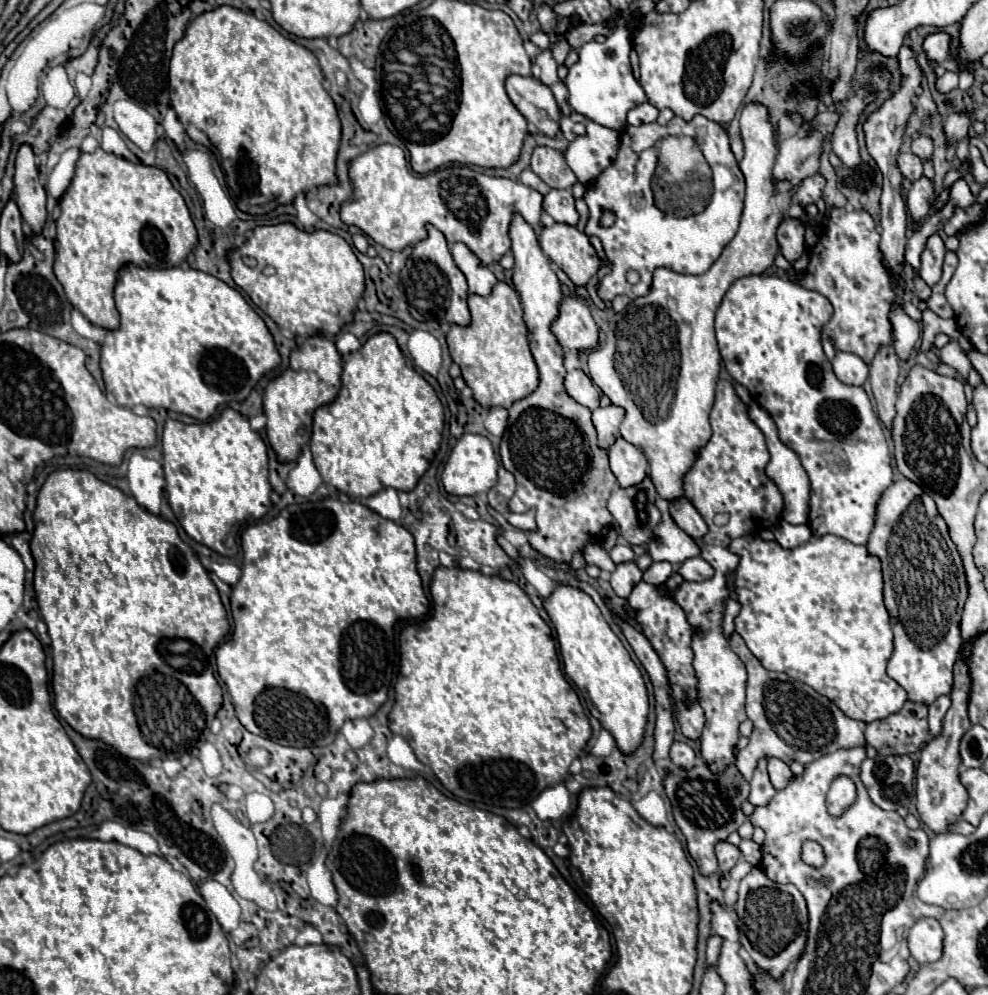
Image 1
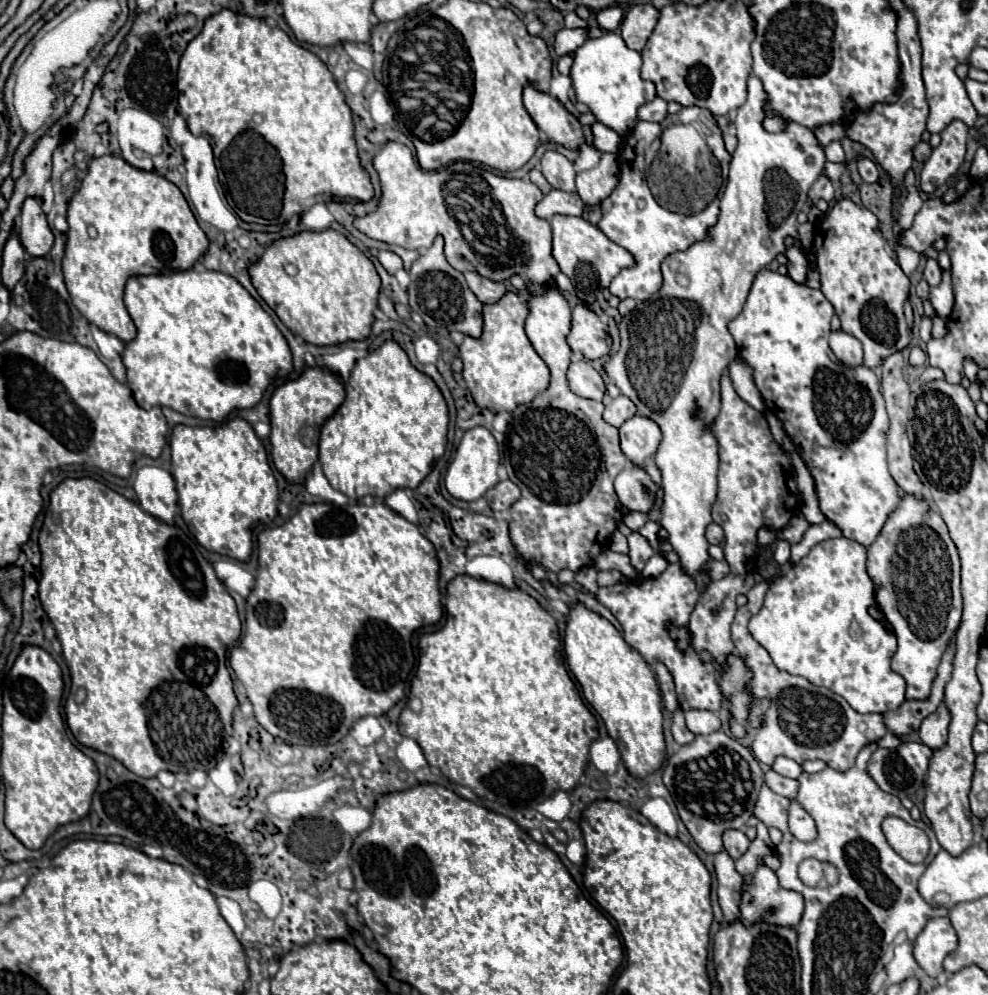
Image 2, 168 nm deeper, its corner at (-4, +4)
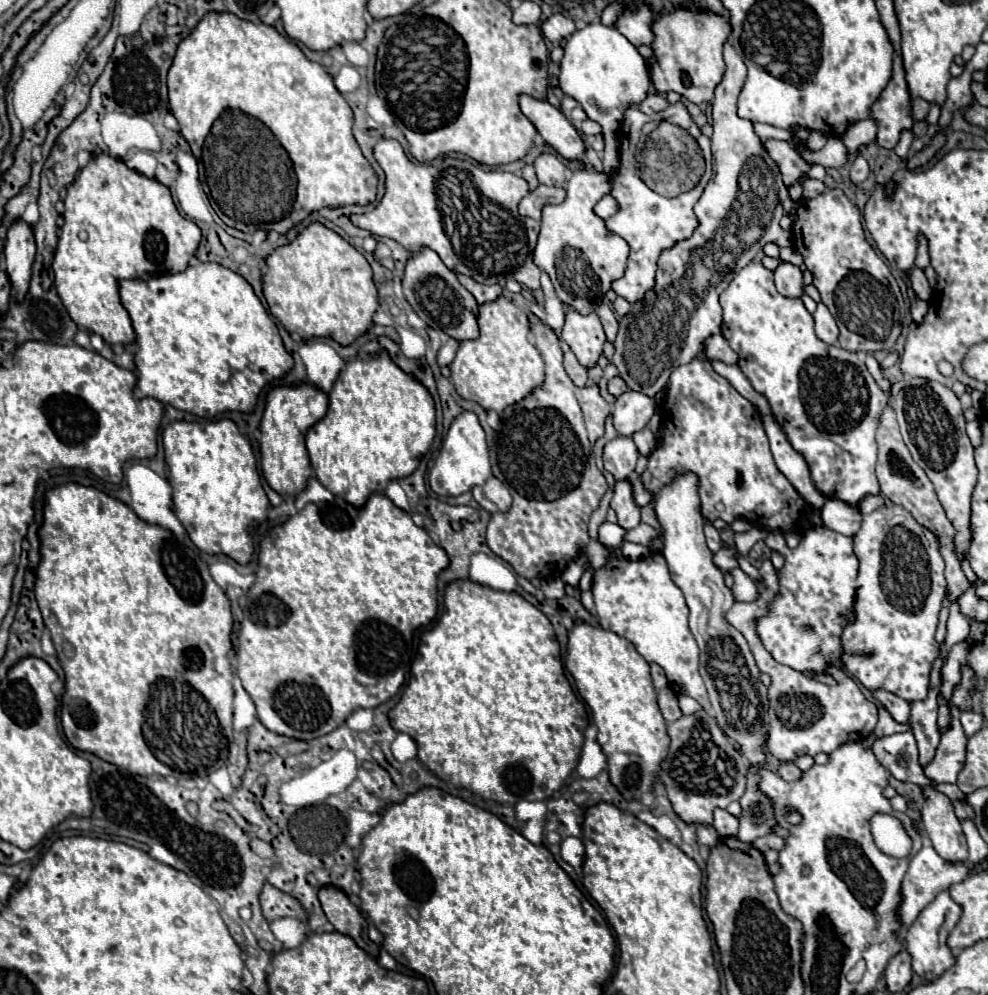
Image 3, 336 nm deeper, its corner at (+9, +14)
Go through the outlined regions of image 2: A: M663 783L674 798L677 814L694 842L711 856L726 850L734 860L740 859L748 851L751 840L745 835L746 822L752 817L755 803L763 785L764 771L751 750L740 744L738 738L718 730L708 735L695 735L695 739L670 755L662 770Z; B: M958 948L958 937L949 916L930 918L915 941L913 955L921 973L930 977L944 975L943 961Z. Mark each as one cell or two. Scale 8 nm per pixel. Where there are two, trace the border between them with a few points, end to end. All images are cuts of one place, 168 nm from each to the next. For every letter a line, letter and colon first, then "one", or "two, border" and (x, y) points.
A: two, border (743, 829), (728, 828), (722, 834), (723, 849)
B: one

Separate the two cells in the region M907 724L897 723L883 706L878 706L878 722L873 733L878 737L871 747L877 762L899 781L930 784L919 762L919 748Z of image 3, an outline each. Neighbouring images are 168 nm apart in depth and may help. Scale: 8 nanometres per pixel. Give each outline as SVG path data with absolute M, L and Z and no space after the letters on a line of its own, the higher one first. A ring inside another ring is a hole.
M878 706L878 722L873 733L878 737L905 732L909 729L907 724L897 723L883 706Z
M911 731L893 733L874 742L873 754L890 776L920 786L930 784L919 762L919 748Z

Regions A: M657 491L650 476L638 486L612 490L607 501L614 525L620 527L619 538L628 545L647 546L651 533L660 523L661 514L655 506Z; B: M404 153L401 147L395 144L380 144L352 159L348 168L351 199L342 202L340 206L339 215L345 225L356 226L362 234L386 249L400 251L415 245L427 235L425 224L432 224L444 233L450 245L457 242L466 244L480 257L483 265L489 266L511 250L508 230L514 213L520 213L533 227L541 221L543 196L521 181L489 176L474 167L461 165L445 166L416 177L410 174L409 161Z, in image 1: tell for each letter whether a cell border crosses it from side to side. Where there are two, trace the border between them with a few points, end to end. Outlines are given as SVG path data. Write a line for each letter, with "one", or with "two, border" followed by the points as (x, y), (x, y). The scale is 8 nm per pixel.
A: one
B: one

